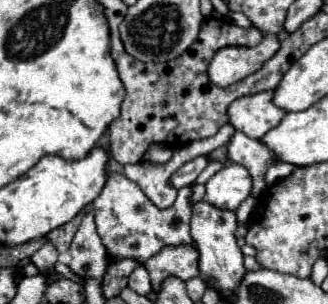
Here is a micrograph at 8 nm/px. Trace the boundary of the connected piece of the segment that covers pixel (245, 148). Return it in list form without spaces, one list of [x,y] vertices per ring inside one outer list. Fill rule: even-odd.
[[[235,131],[235,135],[227,143],[227,161],[237,163],[249,171],[249,175],[253,177],[253,197],[259,197],[261,191],[265,191],[263,177],[271,163],[269,149],[261,141],[249,139],[247,135]]]

